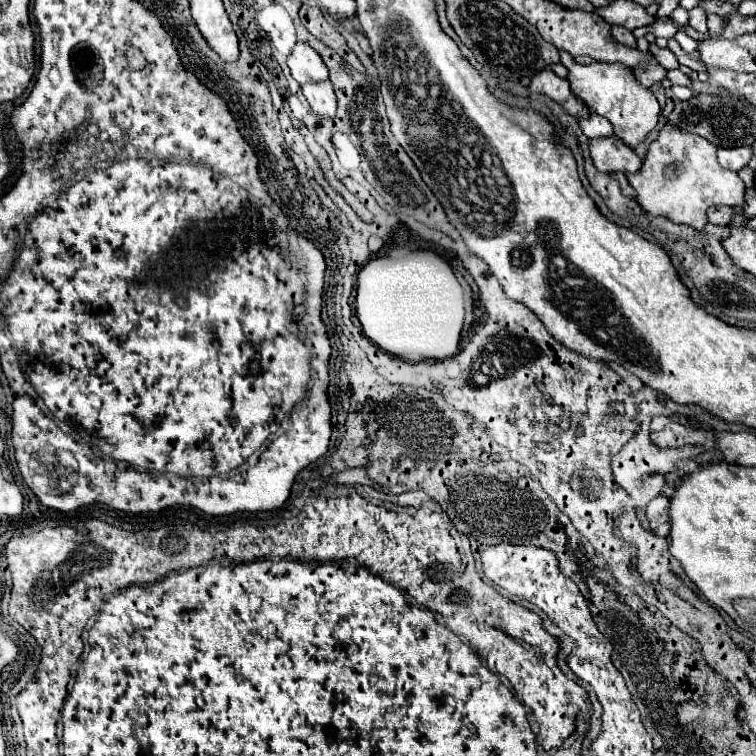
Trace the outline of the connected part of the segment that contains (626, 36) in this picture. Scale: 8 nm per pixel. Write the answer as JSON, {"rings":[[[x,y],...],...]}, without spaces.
{"rings":[[[611,26],[611,34],[613,34],[613,38],[615,38],[619,44],[625,44],[625,46],[631,46],[631,48],[637,46],[633,32],[627,30],[627,28],[623,28],[623,26]]]}

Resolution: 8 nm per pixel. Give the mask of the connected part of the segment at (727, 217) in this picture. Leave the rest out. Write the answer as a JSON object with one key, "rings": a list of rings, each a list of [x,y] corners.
{"rings":[[[719,206],[719,208],[711,208],[711,210],[707,212],[707,216],[709,216],[709,222],[711,222],[711,224],[727,226],[727,224],[733,220],[733,216],[737,216],[737,212],[735,212],[733,208]]]}

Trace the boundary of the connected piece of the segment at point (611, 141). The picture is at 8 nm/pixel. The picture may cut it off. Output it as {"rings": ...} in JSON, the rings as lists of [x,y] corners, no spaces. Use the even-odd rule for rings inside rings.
{"rings":[[[617,136],[611,138],[597,138],[591,140],[591,158],[597,172],[615,174],[615,172],[637,172],[641,168],[641,158],[627,148]]]}

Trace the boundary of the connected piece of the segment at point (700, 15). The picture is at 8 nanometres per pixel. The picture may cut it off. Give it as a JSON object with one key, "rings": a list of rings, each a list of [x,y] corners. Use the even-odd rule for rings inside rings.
{"rings":[[[693,8],[689,12],[689,24],[699,32],[699,34],[707,34],[709,28],[707,28],[707,14],[701,10],[701,8]]]}

